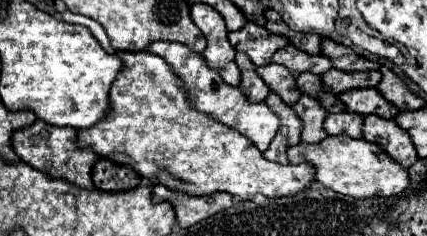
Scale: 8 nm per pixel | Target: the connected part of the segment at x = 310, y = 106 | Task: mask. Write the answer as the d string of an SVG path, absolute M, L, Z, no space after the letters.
M301 95L297 103L291 105L293 111L297 113L297 117L303 123L303 131L301 131L301 141L305 143L319 143L327 137L325 129L323 129L323 119L327 115L327 111L315 103L315 99L309 99L307 95Z

